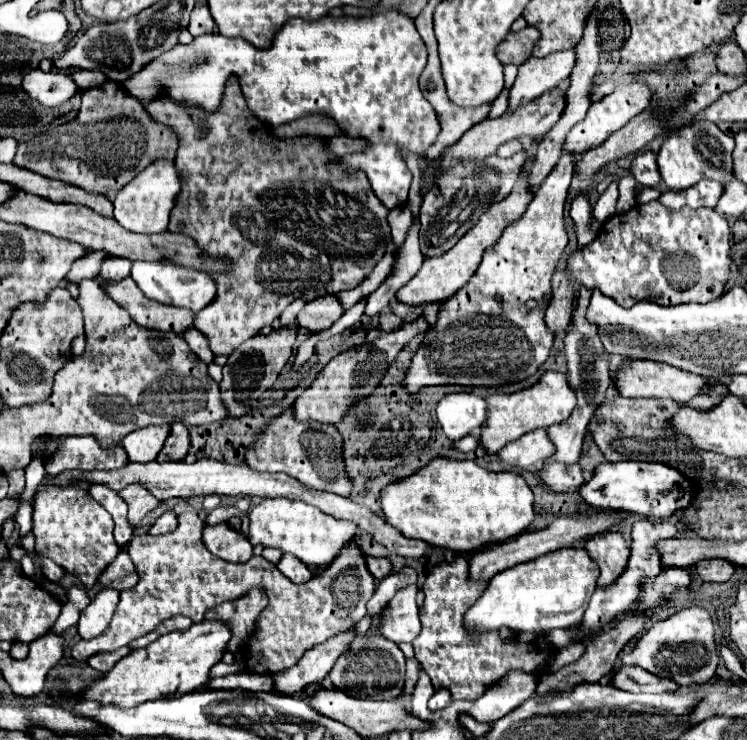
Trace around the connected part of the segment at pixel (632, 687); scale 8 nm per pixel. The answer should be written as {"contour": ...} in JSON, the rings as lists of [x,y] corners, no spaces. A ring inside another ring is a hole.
{"contour":[[[624,666],[620,670],[614,670],[610,674],[610,684],[614,688],[642,694],[642,692],[652,692],[652,694],[662,694],[662,692],[674,692],[678,690],[678,684],[670,678],[660,678],[650,672],[644,672],[636,666]]]}

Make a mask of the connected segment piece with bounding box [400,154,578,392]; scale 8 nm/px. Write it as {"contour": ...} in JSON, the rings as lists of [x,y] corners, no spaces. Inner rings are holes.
{"contour":[[[560,156],[522,218],[510,224],[496,246],[484,254],[472,284],[446,300],[434,328],[430,328],[432,336],[424,336],[400,382],[408,392],[442,384],[504,386],[534,376],[548,360],[554,334],[544,322],[544,312],[552,296],[550,278],[568,244],[564,204],[576,158]],[[484,284],[488,284],[488,296],[484,296]]]}

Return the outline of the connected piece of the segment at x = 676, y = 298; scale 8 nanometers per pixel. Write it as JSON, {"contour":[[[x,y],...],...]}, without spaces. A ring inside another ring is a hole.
{"contour":[[[658,200],[638,204],[626,214],[616,214],[608,220],[608,228],[602,228],[598,238],[584,250],[578,250],[568,260],[568,272],[586,288],[598,288],[602,294],[616,300],[620,306],[630,308],[640,300],[652,300],[662,306],[676,306],[686,302],[706,304],[724,294],[730,274],[730,228],[724,216],[712,208],[680,208],[670,210]]]}

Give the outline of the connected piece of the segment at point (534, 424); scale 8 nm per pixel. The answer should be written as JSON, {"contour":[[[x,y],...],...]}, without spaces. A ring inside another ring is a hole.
{"contour":[[[546,372],[538,384],[532,388],[514,392],[514,394],[492,394],[486,398],[488,414],[486,424],[480,432],[480,446],[486,450],[486,454],[500,452],[508,442],[518,440],[520,436],[528,434],[536,428],[548,428],[552,424],[560,424],[566,420],[576,404],[576,394],[568,386],[568,380],[564,372]]]}

